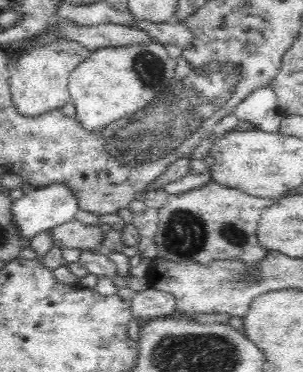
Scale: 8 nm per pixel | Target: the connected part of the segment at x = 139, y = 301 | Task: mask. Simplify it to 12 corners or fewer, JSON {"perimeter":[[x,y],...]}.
{"perimeter":[[150,288],[132,300],[133,318],[148,321],[175,312],[169,292]]}

